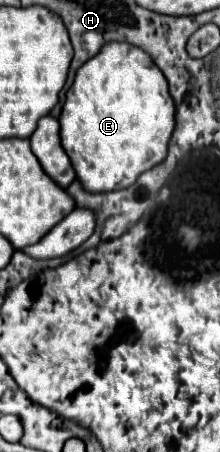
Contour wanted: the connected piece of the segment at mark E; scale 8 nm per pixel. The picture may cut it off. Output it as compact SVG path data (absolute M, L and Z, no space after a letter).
M106 42L100 52L80 68L74 84L66 92L66 102L60 114L62 146L72 160L78 180L88 192L128 188L142 172L158 166L168 154L168 142L174 126L176 104L172 102L162 70L142 48L128 42Z

